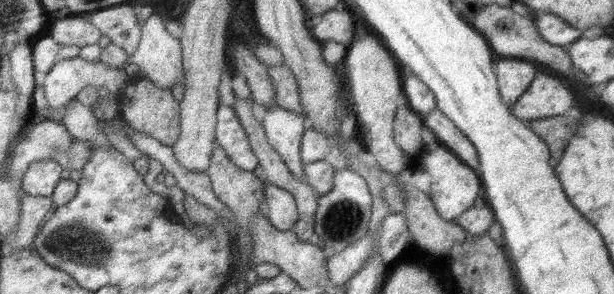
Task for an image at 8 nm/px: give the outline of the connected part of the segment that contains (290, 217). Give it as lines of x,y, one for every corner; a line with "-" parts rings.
274,184
264,188
264,214
276,230
292,230
298,222
298,206
294,196

